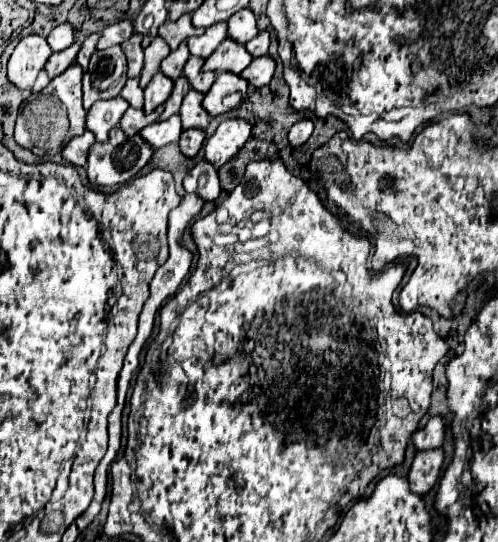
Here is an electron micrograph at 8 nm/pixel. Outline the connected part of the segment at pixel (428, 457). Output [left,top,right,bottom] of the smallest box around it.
[407,450,443,494]

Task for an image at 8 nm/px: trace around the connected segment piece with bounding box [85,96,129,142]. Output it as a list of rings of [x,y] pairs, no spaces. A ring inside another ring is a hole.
[[[121,96],[111,98],[111,100],[95,102],[87,110],[85,128],[95,134],[97,142],[105,142],[109,138],[109,130],[119,124],[119,120],[121,120],[121,116],[125,114],[127,108],[129,108],[129,104]]]

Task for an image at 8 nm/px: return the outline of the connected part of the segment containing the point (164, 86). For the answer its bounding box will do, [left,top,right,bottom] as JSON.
[143,72,173,112]

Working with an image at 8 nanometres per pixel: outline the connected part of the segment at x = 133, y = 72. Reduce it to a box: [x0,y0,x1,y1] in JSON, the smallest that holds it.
[121,34,143,78]

